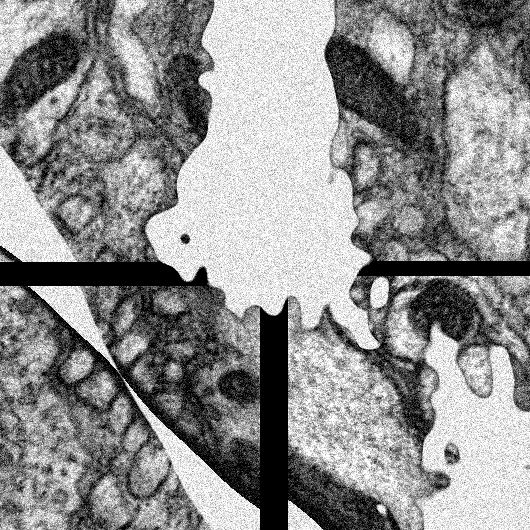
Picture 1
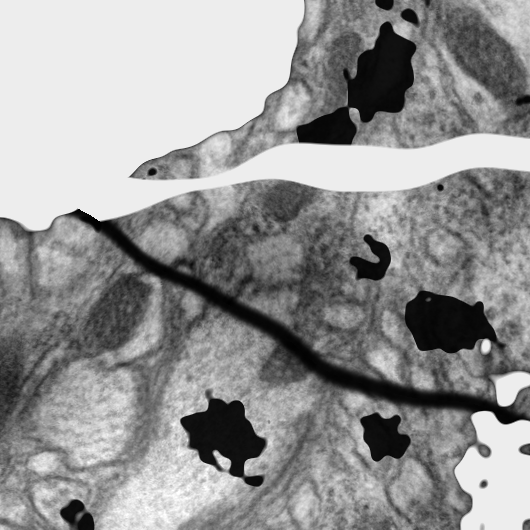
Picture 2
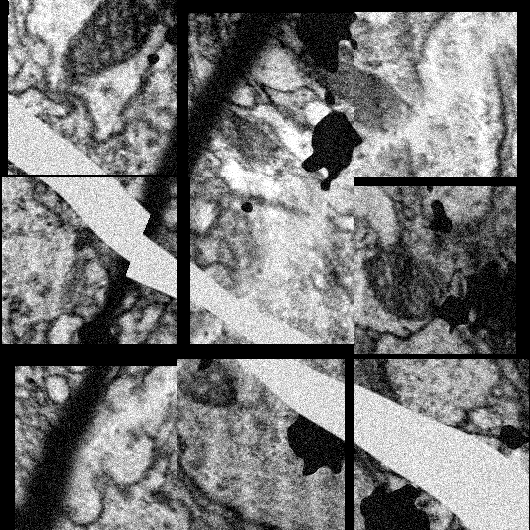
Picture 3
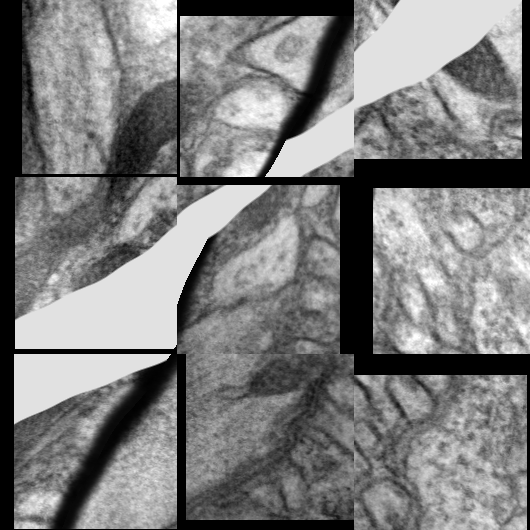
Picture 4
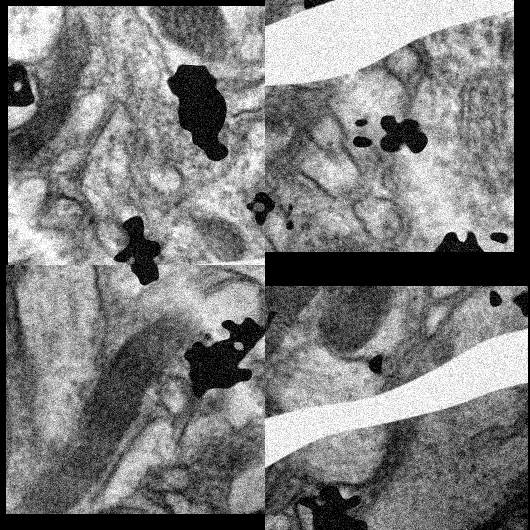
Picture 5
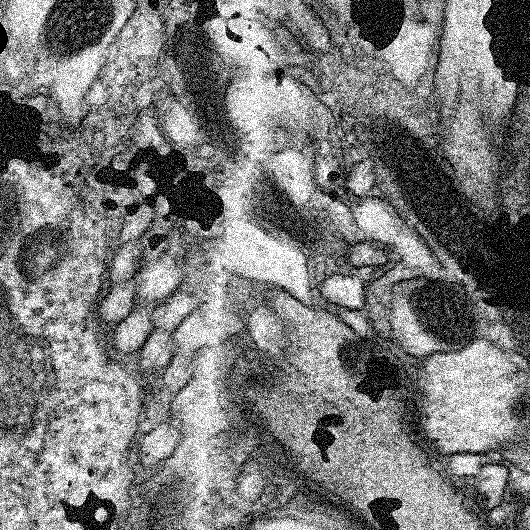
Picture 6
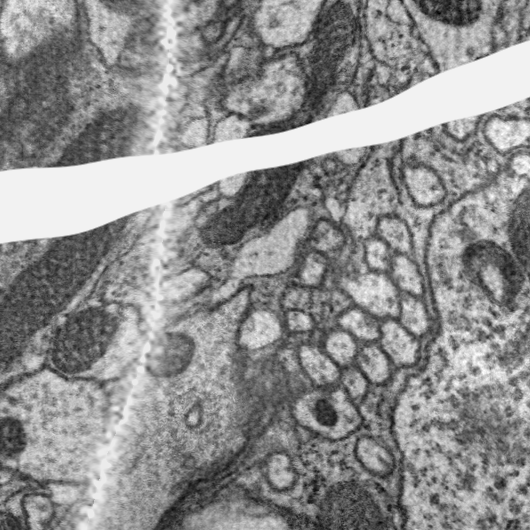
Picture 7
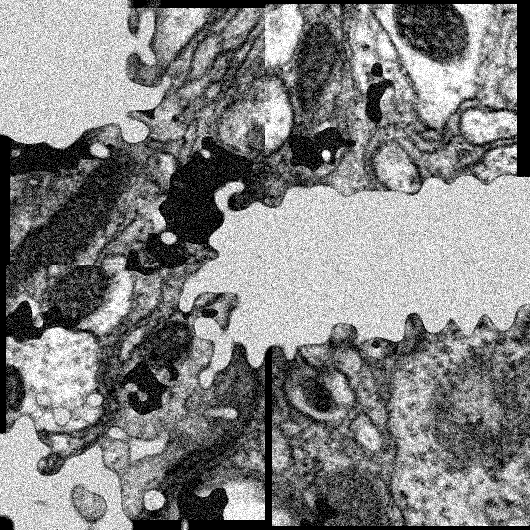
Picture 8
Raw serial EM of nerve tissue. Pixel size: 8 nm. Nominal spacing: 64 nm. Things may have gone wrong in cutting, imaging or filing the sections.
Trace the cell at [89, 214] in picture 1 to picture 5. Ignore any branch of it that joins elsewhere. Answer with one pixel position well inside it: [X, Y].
[167, 180]

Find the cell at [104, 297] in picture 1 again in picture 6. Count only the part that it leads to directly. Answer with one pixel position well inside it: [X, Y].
[135, 221]

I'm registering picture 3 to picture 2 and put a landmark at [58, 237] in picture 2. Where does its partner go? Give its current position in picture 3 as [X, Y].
[462, 199]

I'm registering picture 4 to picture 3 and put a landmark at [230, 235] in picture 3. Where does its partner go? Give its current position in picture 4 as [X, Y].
[297, 318]

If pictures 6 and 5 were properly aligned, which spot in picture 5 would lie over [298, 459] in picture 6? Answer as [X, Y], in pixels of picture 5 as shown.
[503, 490]

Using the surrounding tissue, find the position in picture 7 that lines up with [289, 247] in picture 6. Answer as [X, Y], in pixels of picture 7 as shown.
[245, 243]

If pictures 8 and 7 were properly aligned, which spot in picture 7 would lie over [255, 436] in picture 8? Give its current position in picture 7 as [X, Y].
[256, 452]

